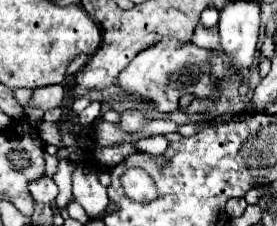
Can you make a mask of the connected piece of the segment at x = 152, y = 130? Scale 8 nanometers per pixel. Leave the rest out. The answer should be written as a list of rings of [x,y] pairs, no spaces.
[[[150,120],[148,124],[142,126],[138,136],[148,138],[148,136],[154,136],[154,134],[170,134],[170,132],[176,132],[174,122],[170,122],[170,120]]]

